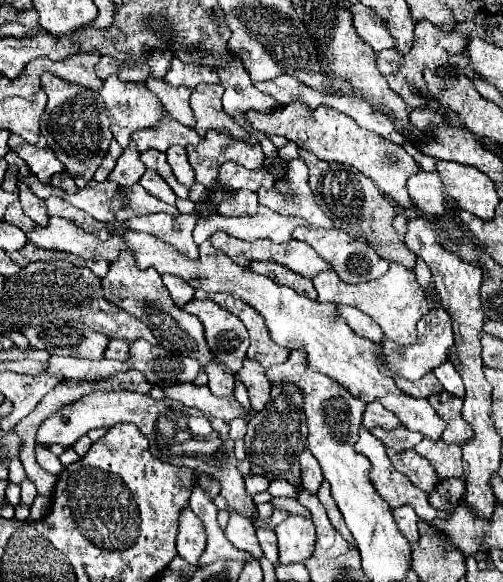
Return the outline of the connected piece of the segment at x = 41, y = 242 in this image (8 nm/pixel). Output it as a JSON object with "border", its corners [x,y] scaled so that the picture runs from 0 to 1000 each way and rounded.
{"border":[[[103,371],[91,392],[72,388],[60,399],[52,399],[52,405],[76,426],[135,433],[135,436],[159,440],[167,447],[199,447],[199,440],[203,440],[215,454],[235,447],[235,436],[243,426],[254,426],[266,436],[270,457],[278,464],[306,457],[318,471],[358,474],[382,495],[402,495],[406,502],[417,502],[417,505],[449,502],[449,505],[473,509],[481,519],[497,522],[501,529],[509,529],[521,540],[521,546],[537,567],[537,577],[549,591],[577,598],[577,601],[604,595],[612,605],[612,622],[624,636],[664,649],[672,660],[692,667],[704,680],[712,677],[716,687],[755,691],[767,704],[775,704],[783,715],[791,715],[807,735],[839,742],[843,749],[851,749],[859,756],[875,756],[875,749],[887,735],[887,725],[863,708],[863,701],[855,701],[851,687],[831,687],[831,684],[807,680],[795,667],[787,667],[787,656],[779,646],[763,646],[759,591],[736,588],[736,584],[704,574],[688,553],[676,553],[668,546],[664,522],[636,522],[628,515],[588,505],[573,491],[557,491],[529,474],[517,474],[493,460],[481,460],[481,457],[465,454],[449,436],[425,430],[417,416],[406,416],[398,423],[394,447],[378,447],[374,440],[366,440],[350,426],[342,426],[338,419],[330,419],[298,402],[250,395],[250,399],[239,399],[239,402],[215,409],[211,416],[199,416],[187,402],[171,402],[147,381],[139,381],[131,375],[115,375],[115,371]]]}

